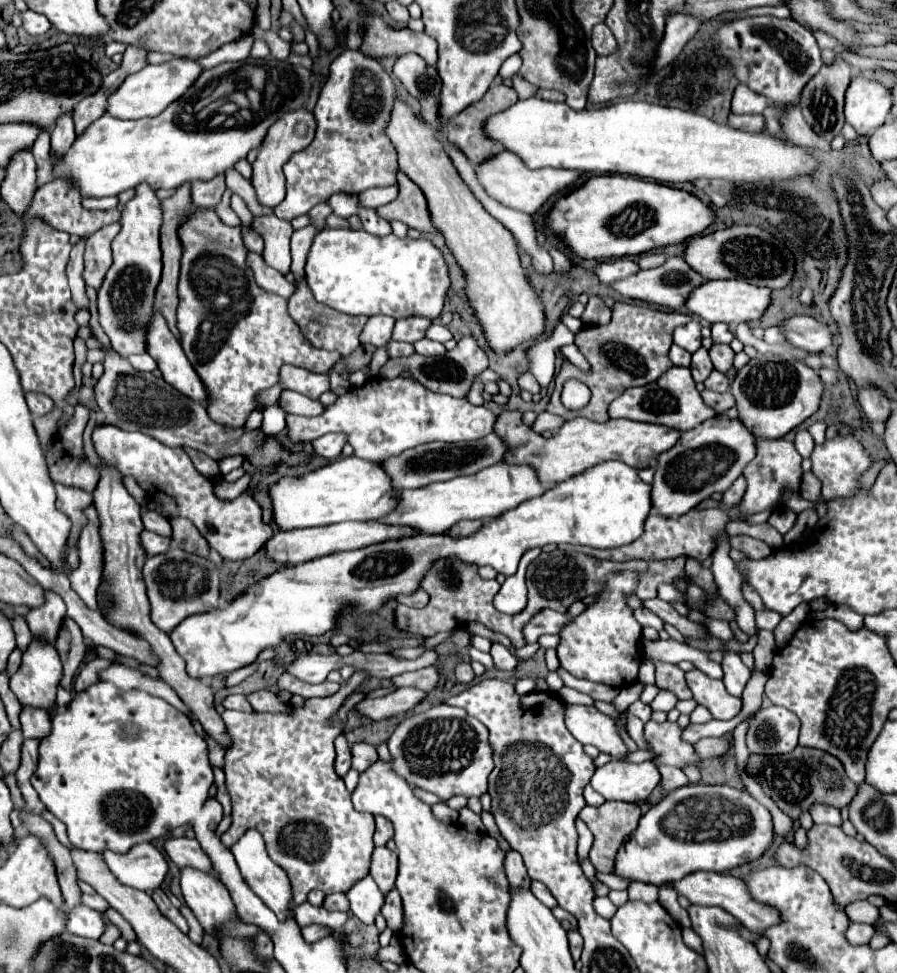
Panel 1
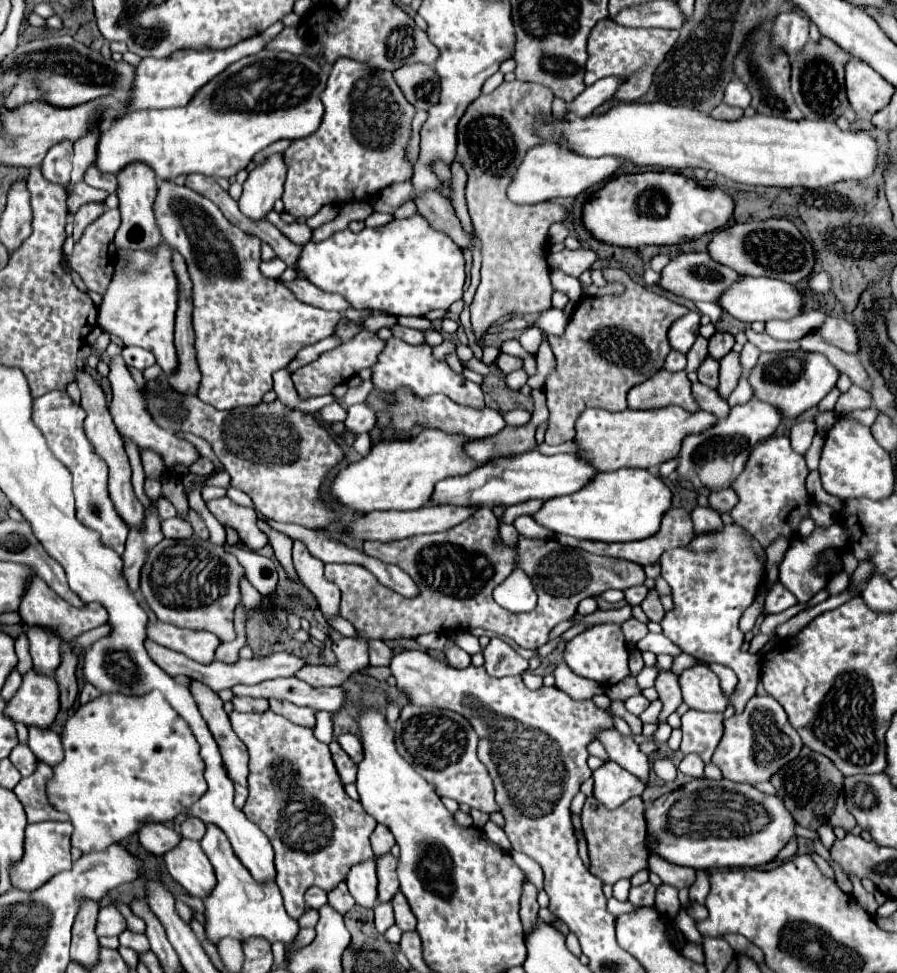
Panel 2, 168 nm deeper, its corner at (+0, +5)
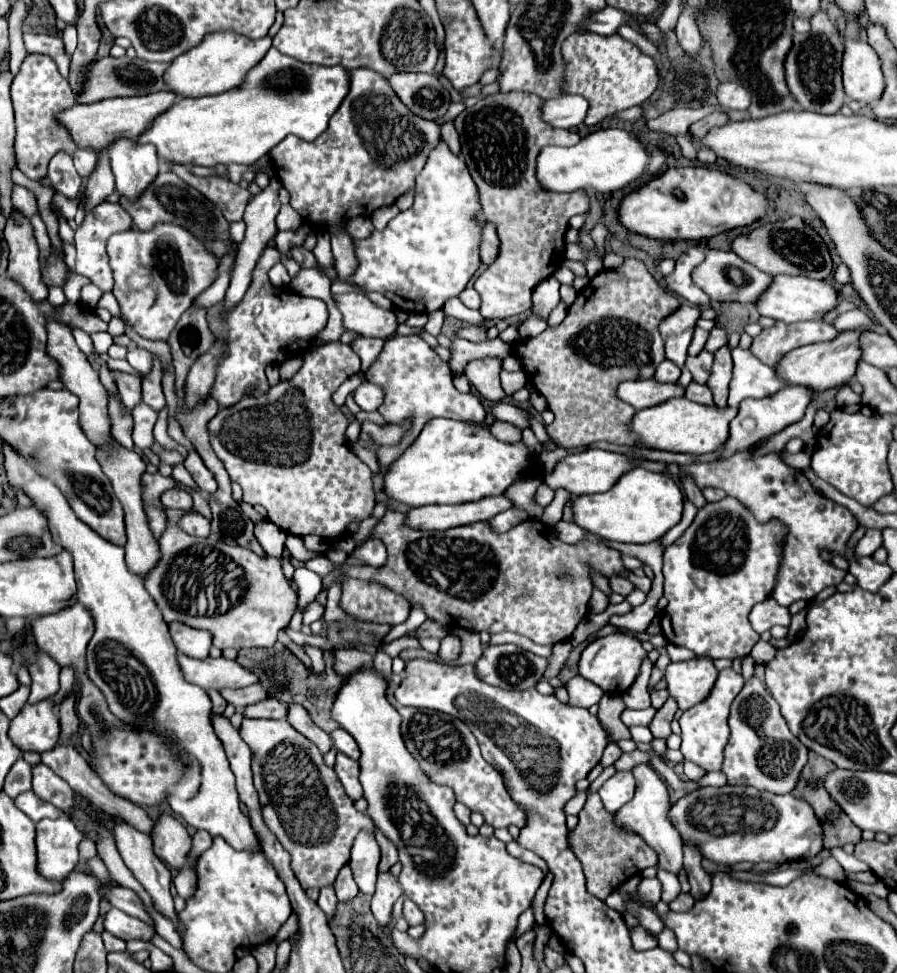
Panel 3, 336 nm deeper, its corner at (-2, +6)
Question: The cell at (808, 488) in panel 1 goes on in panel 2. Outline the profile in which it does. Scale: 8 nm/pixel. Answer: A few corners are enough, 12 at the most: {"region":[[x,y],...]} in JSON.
{"region":[[845,527],[815,529],[789,545],[779,579],[807,603],[829,577],[815,567],[827,549],[843,549]]}

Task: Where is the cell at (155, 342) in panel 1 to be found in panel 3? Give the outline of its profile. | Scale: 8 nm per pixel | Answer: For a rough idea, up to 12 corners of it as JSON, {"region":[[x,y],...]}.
{"region":[[175,224],[113,234],[119,318],[167,342],[217,276]]}

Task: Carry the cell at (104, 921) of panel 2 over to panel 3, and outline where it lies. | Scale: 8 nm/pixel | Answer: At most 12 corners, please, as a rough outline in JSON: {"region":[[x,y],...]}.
{"region":[[117,908],[103,926],[121,940],[149,940],[153,928]]}

